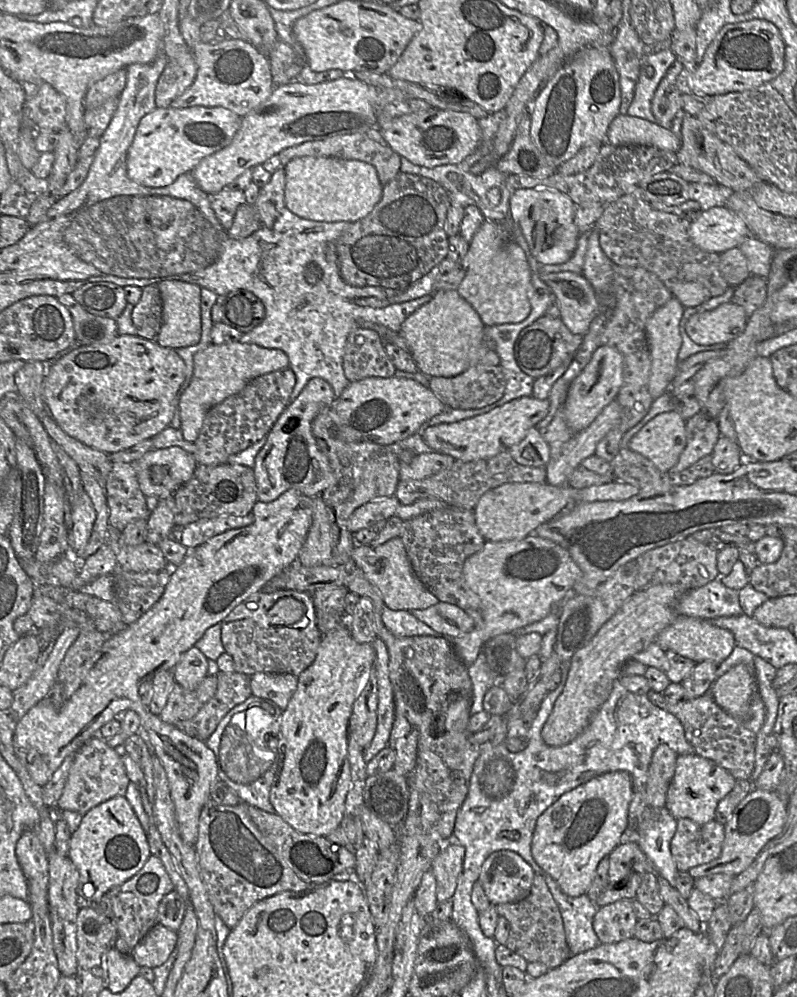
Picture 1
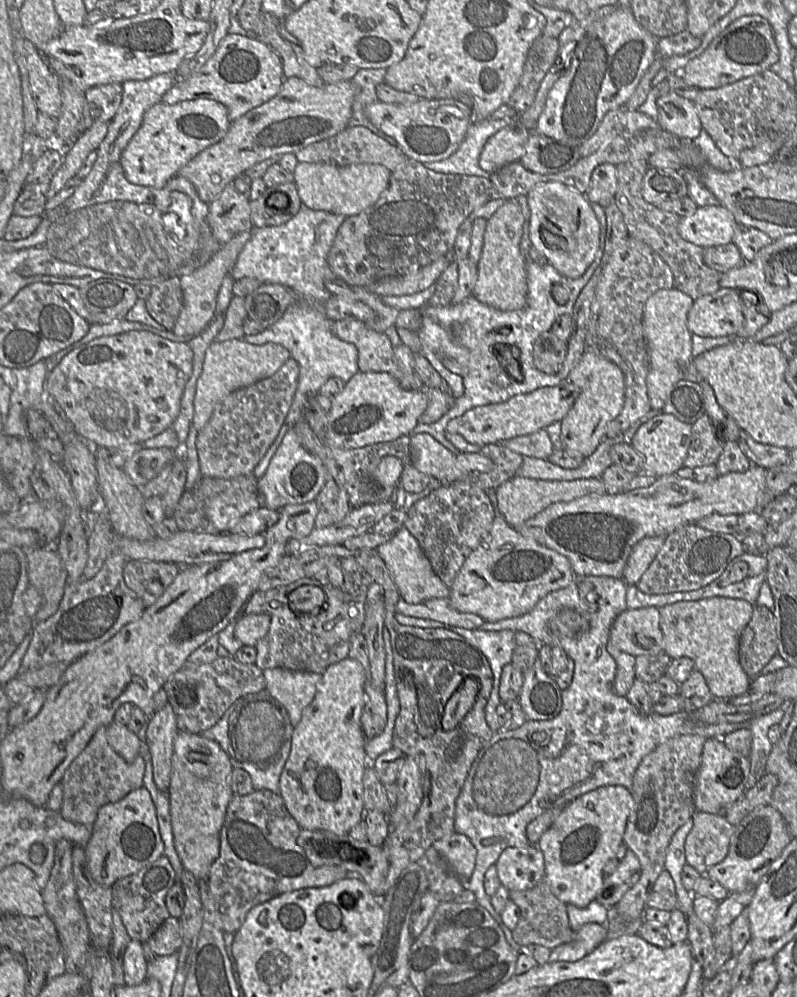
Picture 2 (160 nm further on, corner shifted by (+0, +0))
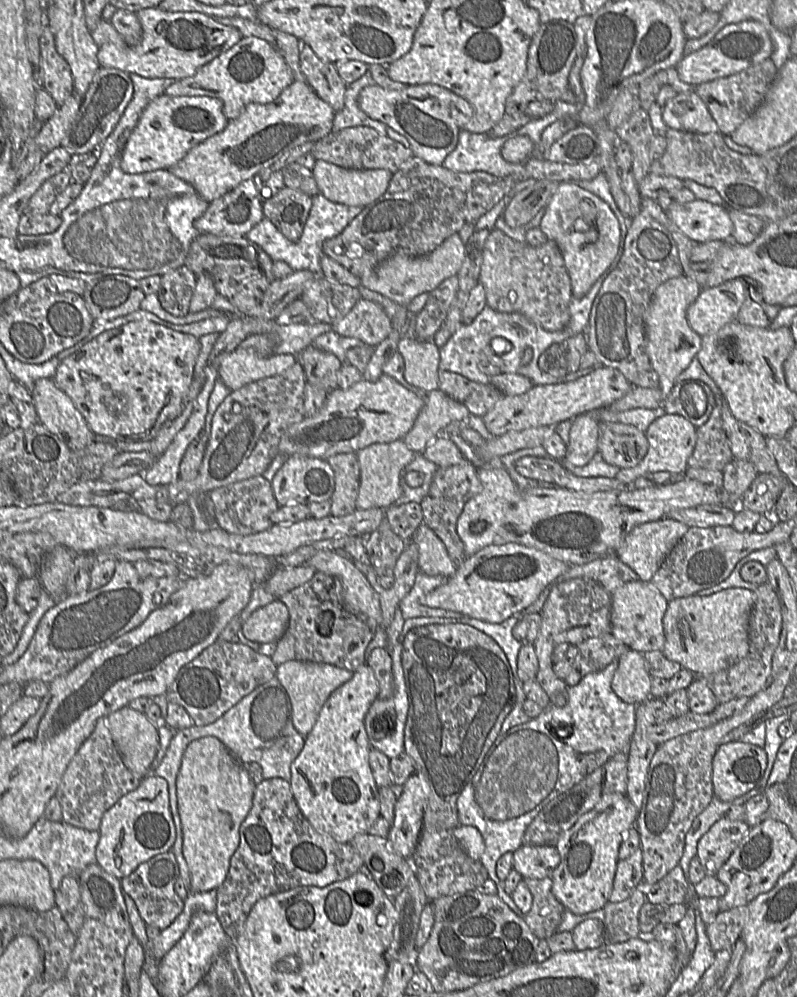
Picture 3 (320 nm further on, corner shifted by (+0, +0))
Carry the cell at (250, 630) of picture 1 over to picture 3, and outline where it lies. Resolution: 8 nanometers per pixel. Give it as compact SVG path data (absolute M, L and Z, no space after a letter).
M317 571L310 581L276 599L283 602L289 611L287 630L276 642L276 649L271 656L276 666L290 660L298 660L331 664L354 672L359 666L366 663L366 649L376 633L378 624L355 611L344 601L343 586L338 577Z

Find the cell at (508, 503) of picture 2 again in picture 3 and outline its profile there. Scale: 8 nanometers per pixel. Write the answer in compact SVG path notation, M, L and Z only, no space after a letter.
M665 414L655 419L645 431L649 446L643 460L633 468L620 469L615 478L628 488L633 488L632 483L635 479L646 473L661 471L668 471L672 475L684 473L688 467L688 459L695 448L696 430L690 421L678 414Z

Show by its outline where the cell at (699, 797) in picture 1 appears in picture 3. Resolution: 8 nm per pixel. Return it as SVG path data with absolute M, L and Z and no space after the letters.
M731 741L720 744L712 760L714 797L732 802L753 789L767 765L763 747Z

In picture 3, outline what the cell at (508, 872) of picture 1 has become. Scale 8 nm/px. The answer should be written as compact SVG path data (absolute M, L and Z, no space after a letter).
M522 845L513 852L512 868L522 879L543 879L551 877L560 861L556 847Z

